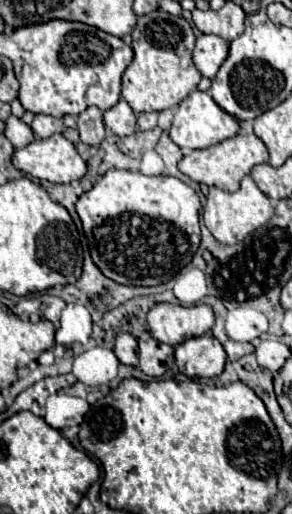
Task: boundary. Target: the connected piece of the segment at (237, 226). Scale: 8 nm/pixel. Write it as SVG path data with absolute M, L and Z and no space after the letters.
M244 176L240 182L240 188L236 192L222 192L220 188L210 188L210 194L206 196L204 206L204 224L212 232L212 236L222 244L236 244L244 240L250 232L254 232L258 226L266 224L270 216L274 214L274 208L270 200L260 192L252 176Z

